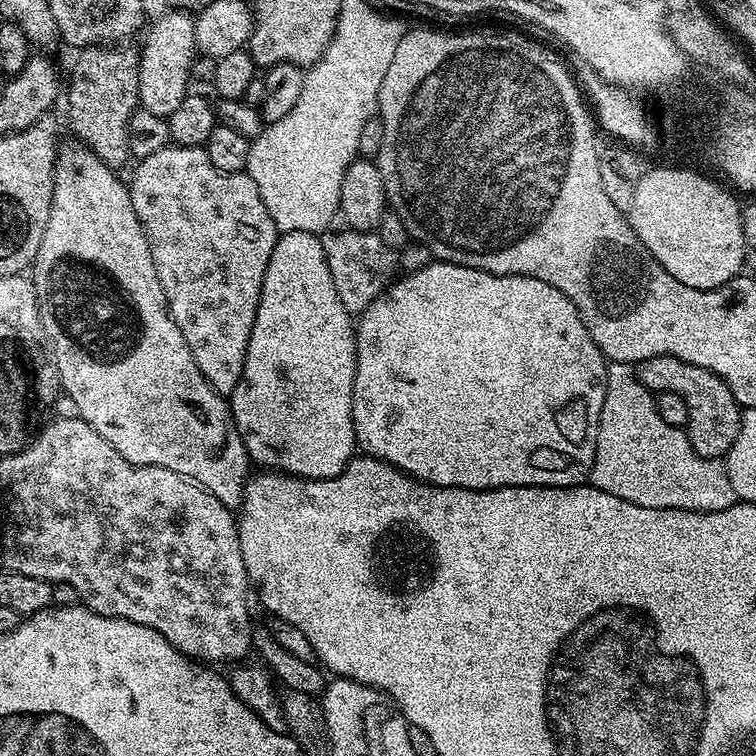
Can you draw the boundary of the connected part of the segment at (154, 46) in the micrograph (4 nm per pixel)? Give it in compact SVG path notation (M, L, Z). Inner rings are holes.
M167 10L147 29L144 49L139 49L140 69L138 70L139 107L167 118L178 110L178 106L190 94L192 63L198 51L195 44L195 19L193 13Z

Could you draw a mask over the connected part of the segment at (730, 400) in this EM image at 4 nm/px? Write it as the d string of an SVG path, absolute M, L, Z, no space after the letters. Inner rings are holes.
M659 356L645 360L639 365L638 375L652 393L673 392L682 397L682 402L686 402L688 411L686 431L699 456L727 457L734 438L738 438L742 409L740 403L734 398L734 394L730 394L730 386L726 386L721 376L710 370L702 370L702 366L682 362L682 358L673 356Z

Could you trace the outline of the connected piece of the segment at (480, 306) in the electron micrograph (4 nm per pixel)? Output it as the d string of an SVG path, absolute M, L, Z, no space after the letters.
M433 262L422 270L401 275L399 279L389 284L388 290L383 292L359 317L355 330L356 373L354 374L354 390L352 391L352 421L356 431L356 442L362 449L363 455L373 456L375 460L384 460L411 476L413 480L420 480L423 484L433 484L439 488L473 488L474 490L482 490L483 488L575 488L583 485L591 477L596 443L598 442L598 426L602 414L602 398L606 398L608 364L606 357L598 350L594 338L590 338L590 330L586 330L574 302L570 302L570 298L566 298L566 294L562 294L562 290L554 290L554 286L550 286L546 282L538 282L538 278L530 278L529 276L499 276L461 264Z

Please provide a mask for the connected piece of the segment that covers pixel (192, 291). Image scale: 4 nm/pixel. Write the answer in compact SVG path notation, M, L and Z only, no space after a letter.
M169 144L162 150L150 154L150 158L136 160L136 169L132 172L132 180L127 181L130 202L134 206L134 214L144 223L144 232L148 235L148 245L154 258L154 266L158 270L158 282L162 282L162 290L166 294L166 302L174 322L178 322L178 330L182 330L182 338L186 338L186 346L190 346L190 354L194 354L194 362L198 362L198 370L210 382L210 386L221 396L231 397L244 373L246 350L250 342L250 334L254 330L254 318L258 314L258 302L262 294L262 282L266 274L266 266L270 262L270 254L274 254L277 231L266 206L262 202L262 194L258 194L258 186L244 172L223 172L210 162L203 146L195 148L185 144Z

